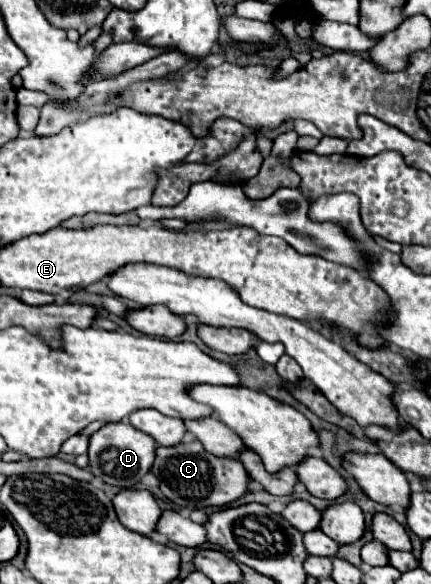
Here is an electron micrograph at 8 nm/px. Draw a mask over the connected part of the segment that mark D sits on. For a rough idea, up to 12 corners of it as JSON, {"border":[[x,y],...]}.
{"border":[[129,422],[89,436],[89,470],[133,488],[149,472],[155,440]]}

